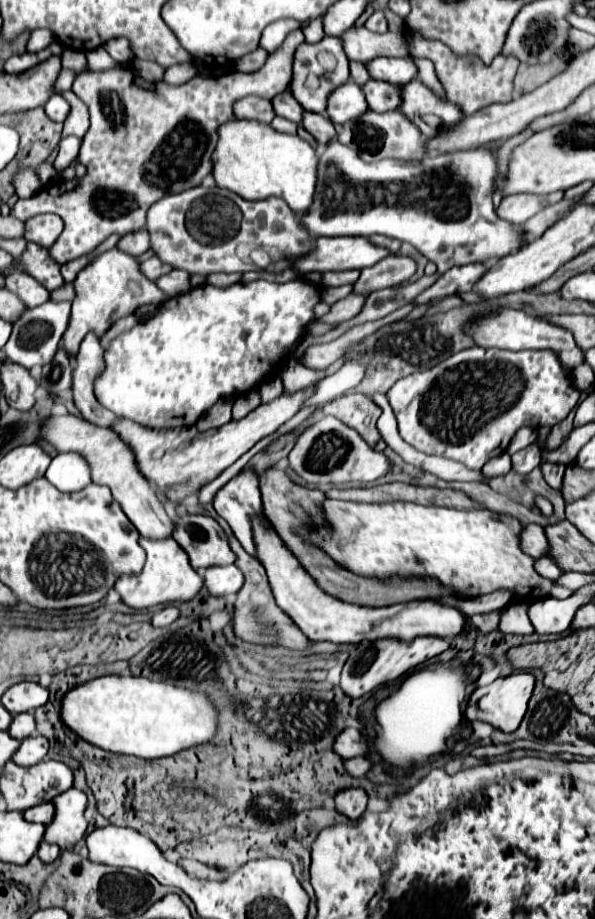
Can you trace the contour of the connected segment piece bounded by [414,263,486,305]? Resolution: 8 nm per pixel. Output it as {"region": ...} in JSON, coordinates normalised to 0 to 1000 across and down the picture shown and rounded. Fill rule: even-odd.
{"region":[[[790,286],[790,288],[776,288],[776,291],[760,291],[726,312],[719,312],[713,319],[706,319],[696,328],[703,332],[709,332],[709,330],[716,330],[723,325],[733,325],[733,323],[750,323],[750,321],[760,321],[760,319],[793,317],[800,306],[807,306],[813,297],[817,297],[813,286]]]}

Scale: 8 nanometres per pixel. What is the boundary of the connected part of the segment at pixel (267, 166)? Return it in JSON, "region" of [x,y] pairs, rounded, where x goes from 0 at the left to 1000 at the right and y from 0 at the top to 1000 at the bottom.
{"region":[[[424,129],[383,132],[366,140],[366,158],[356,169],[356,190],[363,201],[400,210],[410,217],[430,219],[450,212],[474,214],[494,230],[518,230],[531,203],[534,169],[501,147],[484,147],[457,140],[447,134]]]}

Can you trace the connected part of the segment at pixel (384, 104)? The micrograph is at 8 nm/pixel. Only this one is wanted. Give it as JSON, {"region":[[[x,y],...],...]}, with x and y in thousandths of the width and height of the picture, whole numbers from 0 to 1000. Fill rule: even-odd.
{"region":[[[615,88],[608,92],[618,119],[632,121],[632,123],[645,123],[645,121],[662,121],[672,116],[672,99],[669,95],[659,95],[655,90],[645,88]]]}

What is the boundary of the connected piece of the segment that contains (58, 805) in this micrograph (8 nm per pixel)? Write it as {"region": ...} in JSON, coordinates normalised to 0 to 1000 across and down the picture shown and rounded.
{"region":[[[114,859],[101,863],[91,874],[91,891],[84,898],[77,898],[74,915],[97,919],[104,926],[121,924],[145,906],[148,893],[141,891],[145,880],[145,865],[131,859]]]}

